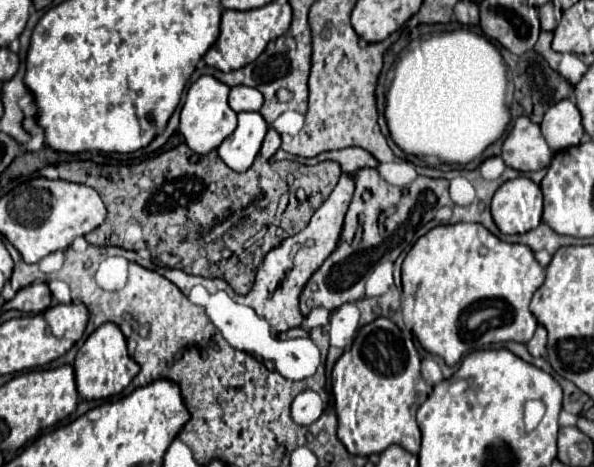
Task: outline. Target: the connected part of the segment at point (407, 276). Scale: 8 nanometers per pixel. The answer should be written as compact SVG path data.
M480 223L438 225L430 229L406 255L401 279L404 287L401 312L404 313L404 323L408 323L402 331L402 339L404 343L413 342L415 347L424 347L416 348L421 360L430 354L442 357L446 365L456 365L462 355L472 349L504 341L528 343L536 331L538 321L530 311L530 299L544 283L544 267L534 259L528 245L506 243Z

